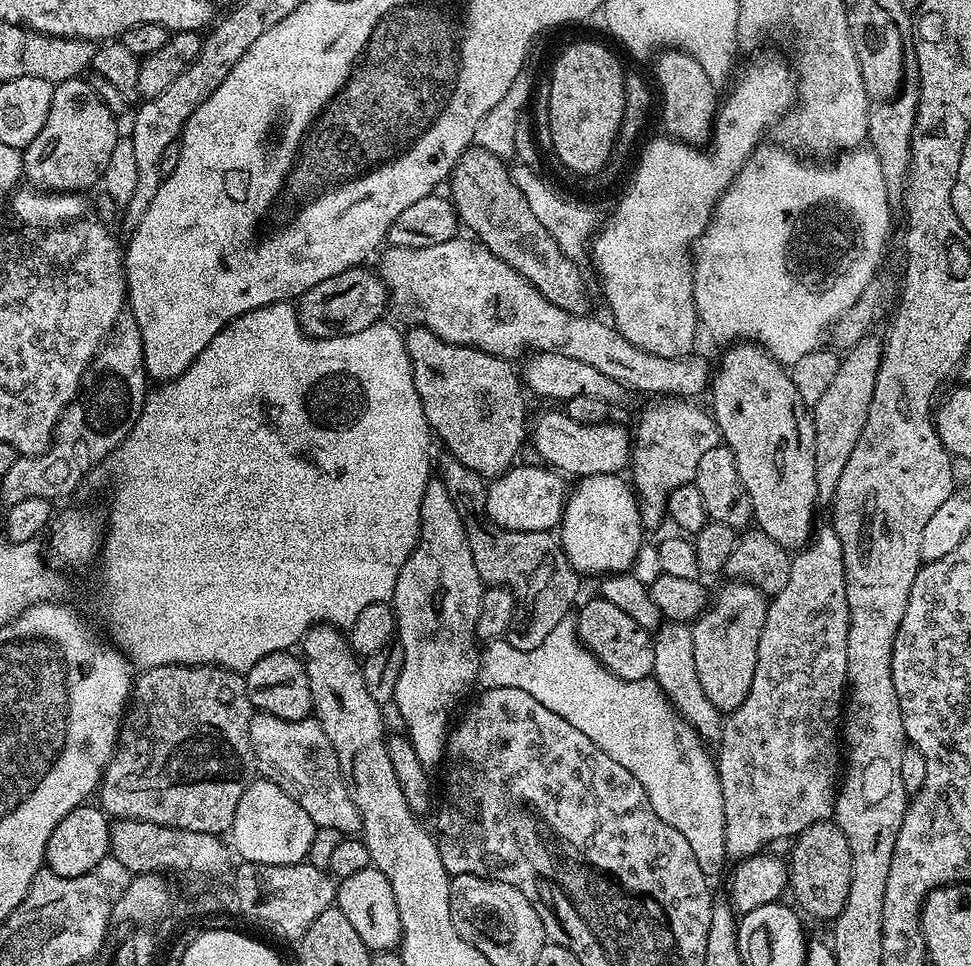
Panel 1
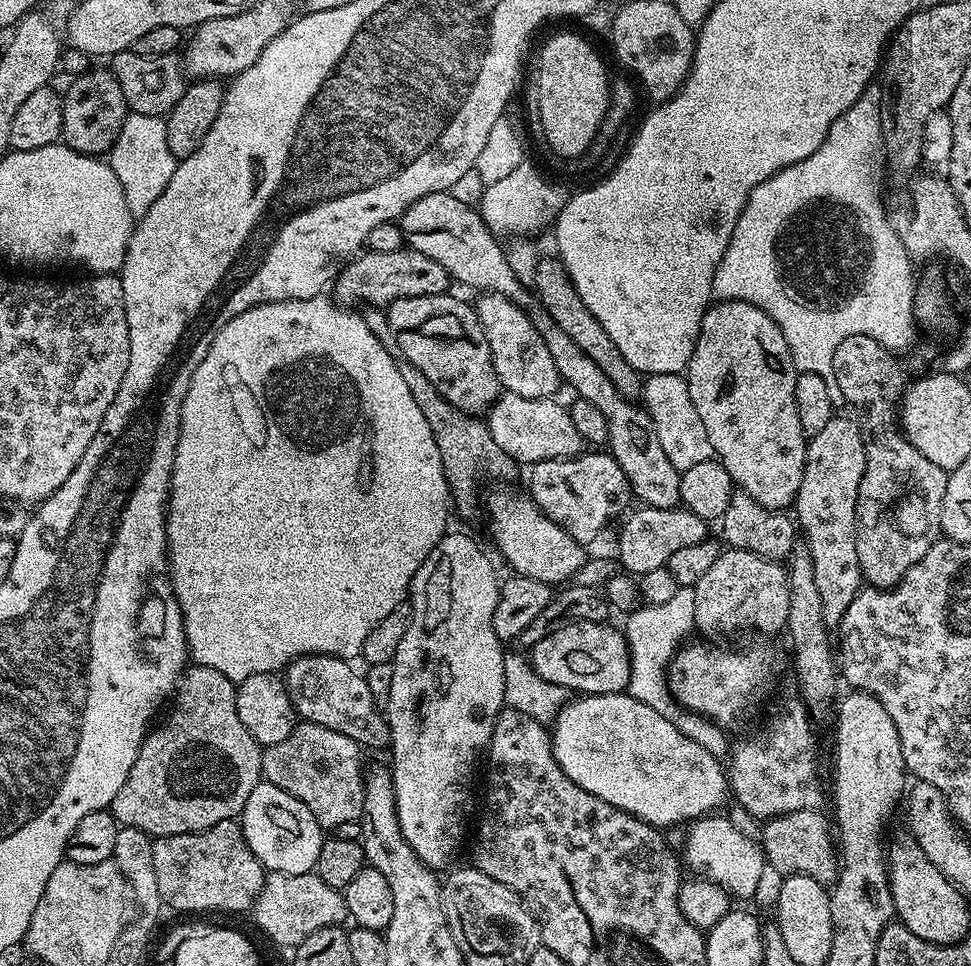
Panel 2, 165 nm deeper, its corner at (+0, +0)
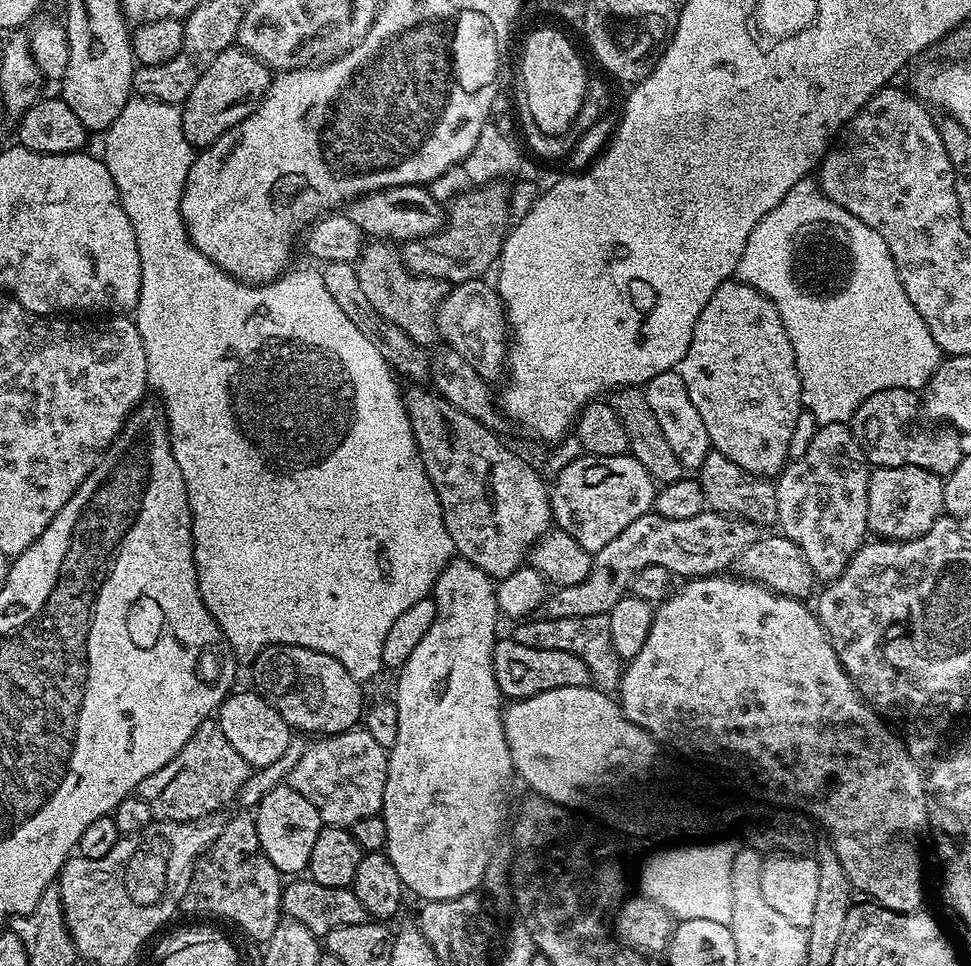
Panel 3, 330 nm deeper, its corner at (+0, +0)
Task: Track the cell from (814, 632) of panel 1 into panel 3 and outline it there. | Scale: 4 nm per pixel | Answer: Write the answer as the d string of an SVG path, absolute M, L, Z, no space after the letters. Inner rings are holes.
M847 423L822 424L817 427L810 446L802 458L791 461L779 473L776 486L776 520L779 531L795 541L812 567L812 575L817 581L831 582L844 572L850 558L866 542L868 526L868 478L870 465L864 455L856 433Z

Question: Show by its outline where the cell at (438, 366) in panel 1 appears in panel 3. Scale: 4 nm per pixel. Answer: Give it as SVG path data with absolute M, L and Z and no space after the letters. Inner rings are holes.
M392 242L365 243L354 267L366 299L372 303L374 310L378 310L378 314L382 314L382 318L398 326L410 339L421 346L427 346L432 339L437 339L438 329L434 319L434 302L443 300L447 294L450 285L445 280L416 276L413 272L409 272L404 267L401 249Z

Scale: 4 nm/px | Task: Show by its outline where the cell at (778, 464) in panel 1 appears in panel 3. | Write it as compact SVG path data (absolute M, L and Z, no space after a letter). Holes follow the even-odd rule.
M729 278L714 290L710 302L698 314L698 322L694 326L694 334L686 354L682 358L679 369L682 382L686 382L686 390L690 394L690 402L694 402L694 410L698 410L703 424L706 426L706 434L710 438L712 448L717 452L726 454L732 462L738 462L744 470L750 470L765 478L772 478L777 475L789 463L788 447L790 446L790 434L794 434L794 426L798 422L802 411L802 401L800 399L800 375L796 369L796 359L794 358L794 346L786 334L786 326L774 306L774 302L763 295L759 290L750 284L744 283L739 278Z

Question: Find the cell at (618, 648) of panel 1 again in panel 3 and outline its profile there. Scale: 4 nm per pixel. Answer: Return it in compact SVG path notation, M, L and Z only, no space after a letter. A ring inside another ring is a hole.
M511 638L497 639L492 648L492 665L494 678L501 693L512 700L522 700L551 688L562 686L585 686L589 683L590 673L586 662L566 650L554 648L535 648L519 644Z

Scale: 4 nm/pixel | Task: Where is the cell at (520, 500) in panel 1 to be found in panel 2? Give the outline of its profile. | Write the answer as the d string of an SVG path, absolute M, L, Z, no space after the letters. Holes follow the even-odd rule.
M584 450L580 455L566 460L543 460L531 465L526 491L538 507L556 524L561 524L579 544L591 545L591 540L600 536L600 531L619 514L629 507L630 489L626 474L622 474L622 466L607 451Z

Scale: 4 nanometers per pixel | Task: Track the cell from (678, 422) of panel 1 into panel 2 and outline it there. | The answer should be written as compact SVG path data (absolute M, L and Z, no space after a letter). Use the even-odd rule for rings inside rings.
M681 373L654 374L644 382L643 407L652 420L654 434L658 434L658 442L662 442L662 450L666 450L666 458L674 462L678 469L686 469L697 462L713 459L710 438L706 435L706 426L698 415L694 402L690 402L690 386Z

